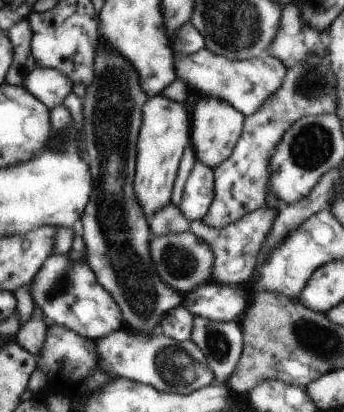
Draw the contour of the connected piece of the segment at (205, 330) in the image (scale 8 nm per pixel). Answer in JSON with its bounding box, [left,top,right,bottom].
[191,316,243,384]

